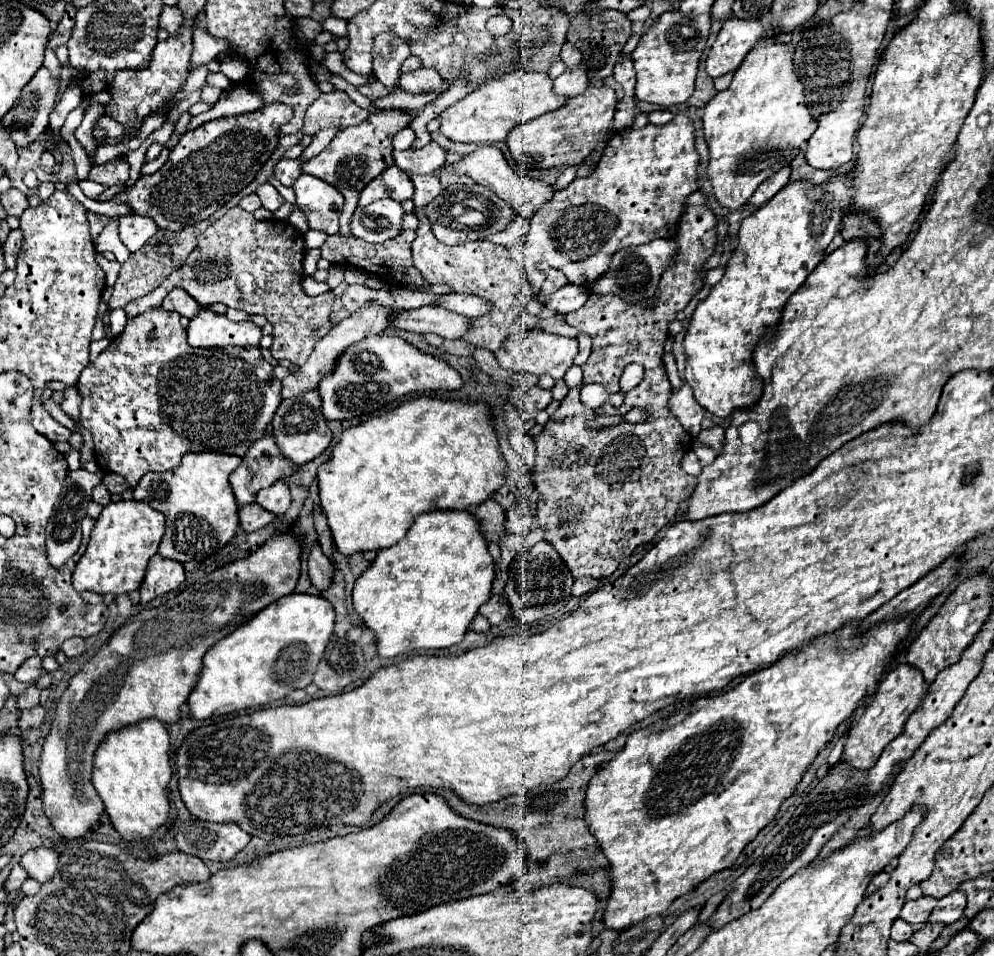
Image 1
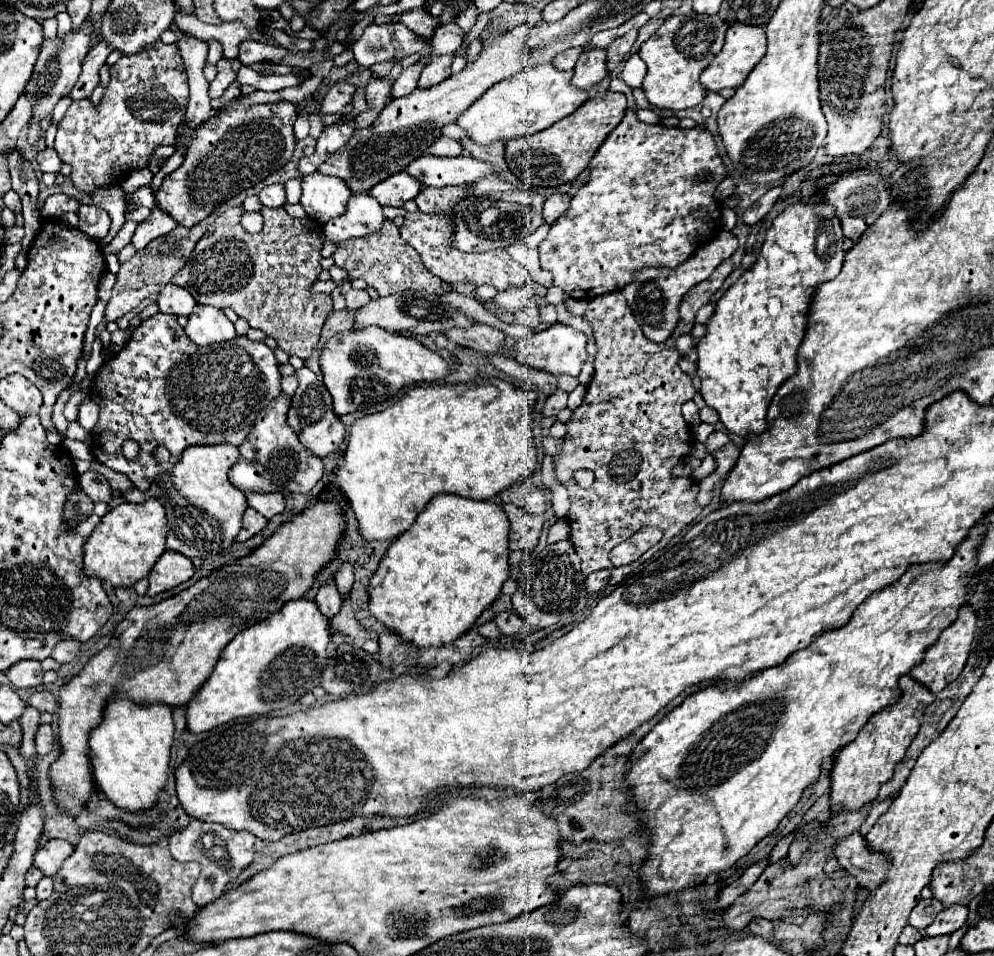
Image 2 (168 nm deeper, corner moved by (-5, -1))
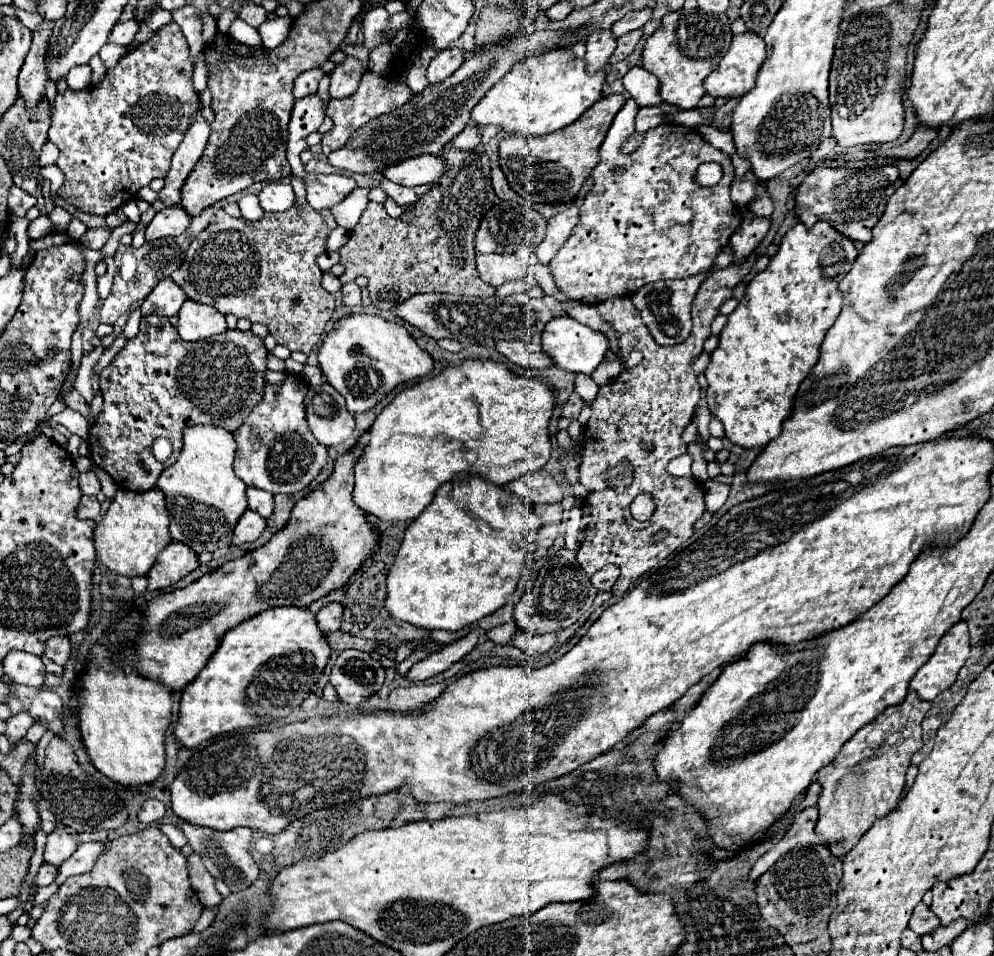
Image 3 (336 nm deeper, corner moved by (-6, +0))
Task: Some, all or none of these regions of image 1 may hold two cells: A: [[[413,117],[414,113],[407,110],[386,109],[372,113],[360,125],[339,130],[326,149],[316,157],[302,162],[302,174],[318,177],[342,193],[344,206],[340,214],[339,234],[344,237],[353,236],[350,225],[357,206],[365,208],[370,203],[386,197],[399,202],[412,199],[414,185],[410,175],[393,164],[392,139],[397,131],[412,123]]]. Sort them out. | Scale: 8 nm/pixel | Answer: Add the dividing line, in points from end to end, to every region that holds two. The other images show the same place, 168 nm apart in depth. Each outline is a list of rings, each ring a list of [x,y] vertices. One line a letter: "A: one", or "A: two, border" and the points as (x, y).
A: two, border (393, 165), (387, 166), (360, 191), (357, 199), (358, 205)

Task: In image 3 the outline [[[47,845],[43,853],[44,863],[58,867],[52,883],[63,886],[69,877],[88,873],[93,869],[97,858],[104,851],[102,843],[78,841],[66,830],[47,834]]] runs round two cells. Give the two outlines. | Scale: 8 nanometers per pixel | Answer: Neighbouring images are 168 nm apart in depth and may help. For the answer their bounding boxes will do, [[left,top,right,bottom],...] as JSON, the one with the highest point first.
[[43,830,79,867],[52,841,104,887]]

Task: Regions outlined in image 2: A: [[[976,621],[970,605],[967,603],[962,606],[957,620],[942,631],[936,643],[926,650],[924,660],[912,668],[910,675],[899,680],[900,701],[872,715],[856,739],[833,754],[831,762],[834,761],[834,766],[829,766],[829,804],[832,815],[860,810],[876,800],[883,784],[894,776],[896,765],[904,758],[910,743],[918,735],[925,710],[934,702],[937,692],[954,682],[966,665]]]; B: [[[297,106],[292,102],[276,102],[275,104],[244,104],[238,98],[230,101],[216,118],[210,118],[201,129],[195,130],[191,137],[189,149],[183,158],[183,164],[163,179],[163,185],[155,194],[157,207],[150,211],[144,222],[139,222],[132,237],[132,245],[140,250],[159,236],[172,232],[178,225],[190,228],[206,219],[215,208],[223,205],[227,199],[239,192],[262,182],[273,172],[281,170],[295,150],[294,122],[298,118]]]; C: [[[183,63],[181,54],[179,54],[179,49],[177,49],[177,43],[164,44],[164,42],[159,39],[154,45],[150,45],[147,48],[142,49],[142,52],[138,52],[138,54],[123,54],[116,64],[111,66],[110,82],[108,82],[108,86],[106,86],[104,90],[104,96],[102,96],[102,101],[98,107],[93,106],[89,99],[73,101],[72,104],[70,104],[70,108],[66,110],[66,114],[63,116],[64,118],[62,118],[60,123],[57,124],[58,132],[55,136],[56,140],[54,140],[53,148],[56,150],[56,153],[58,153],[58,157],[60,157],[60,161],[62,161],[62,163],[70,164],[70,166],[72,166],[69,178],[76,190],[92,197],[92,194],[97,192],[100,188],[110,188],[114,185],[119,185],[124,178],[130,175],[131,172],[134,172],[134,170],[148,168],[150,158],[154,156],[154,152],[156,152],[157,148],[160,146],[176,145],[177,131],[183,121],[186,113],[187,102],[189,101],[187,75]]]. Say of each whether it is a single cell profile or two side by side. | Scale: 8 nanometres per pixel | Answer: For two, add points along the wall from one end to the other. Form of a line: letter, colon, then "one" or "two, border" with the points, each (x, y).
A: two, border (909, 676), (922, 684), (935, 694)
B: two, border (157, 207), (163, 209), (179, 224)
C: one

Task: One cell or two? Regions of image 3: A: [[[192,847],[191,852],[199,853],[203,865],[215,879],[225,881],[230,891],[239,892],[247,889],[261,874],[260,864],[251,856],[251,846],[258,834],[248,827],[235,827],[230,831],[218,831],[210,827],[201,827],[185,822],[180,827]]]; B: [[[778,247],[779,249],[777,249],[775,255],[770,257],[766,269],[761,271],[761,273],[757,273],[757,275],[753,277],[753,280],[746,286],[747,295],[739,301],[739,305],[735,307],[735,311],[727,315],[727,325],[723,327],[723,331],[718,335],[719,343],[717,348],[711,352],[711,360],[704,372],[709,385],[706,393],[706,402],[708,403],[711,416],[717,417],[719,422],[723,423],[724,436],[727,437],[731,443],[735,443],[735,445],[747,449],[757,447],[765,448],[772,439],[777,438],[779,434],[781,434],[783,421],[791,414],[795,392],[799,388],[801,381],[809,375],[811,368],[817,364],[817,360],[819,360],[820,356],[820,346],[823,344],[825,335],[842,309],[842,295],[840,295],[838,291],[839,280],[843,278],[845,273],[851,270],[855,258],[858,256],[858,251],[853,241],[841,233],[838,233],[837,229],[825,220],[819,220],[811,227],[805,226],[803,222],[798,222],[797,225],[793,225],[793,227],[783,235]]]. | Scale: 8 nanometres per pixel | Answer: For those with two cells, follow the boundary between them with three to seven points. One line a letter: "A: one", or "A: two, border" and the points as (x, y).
A: one
B: one

